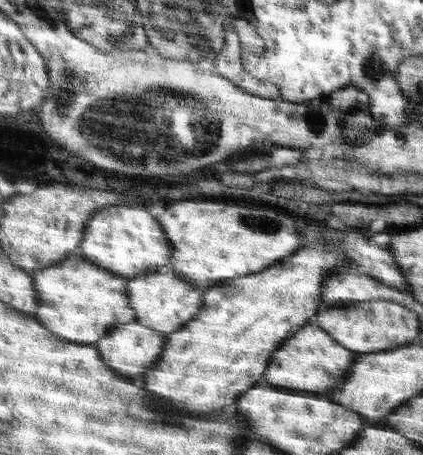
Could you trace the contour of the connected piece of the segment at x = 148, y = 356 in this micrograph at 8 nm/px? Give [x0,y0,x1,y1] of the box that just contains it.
[96,321,168,380]

